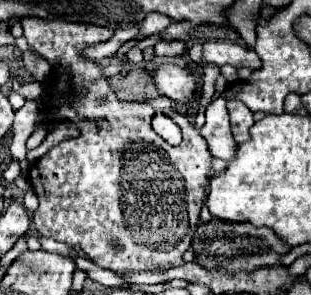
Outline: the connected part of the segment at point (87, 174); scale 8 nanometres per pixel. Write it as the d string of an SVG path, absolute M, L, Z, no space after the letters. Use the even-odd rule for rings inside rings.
M31 16L23 18L21 26L29 50L53 66L53 76L49 78L53 90L51 108L45 106L43 114L81 130L77 138L65 138L53 146L41 160L37 160L37 164L33 164L33 170L29 170L31 188L39 198L39 208L33 212L35 230L59 242L79 246L97 266L113 270L115 274L181 266L181 256L195 236L199 212L205 200L205 186L209 184L209 178L217 174L209 164L211 154L205 138L195 130L187 114L167 114L175 124L181 124L183 132L181 144L171 146L151 128L151 118L155 116L151 104L139 100L123 102L115 96L109 80L103 76L103 68L83 54L87 46L111 38L111 28ZM97 96L105 96L107 104L97 104Z

